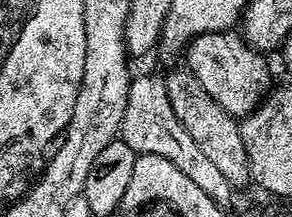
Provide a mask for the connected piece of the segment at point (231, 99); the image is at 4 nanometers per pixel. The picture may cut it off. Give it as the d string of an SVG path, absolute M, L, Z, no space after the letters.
M229 31L203 33L190 41L183 55L184 58L189 58L187 70L195 77L199 77L203 89L207 89L207 93L211 93L211 97L215 97L215 101L223 105L223 109L227 109L231 116L250 115L260 107L271 90L269 63L265 60L268 58L250 47L240 34Z

